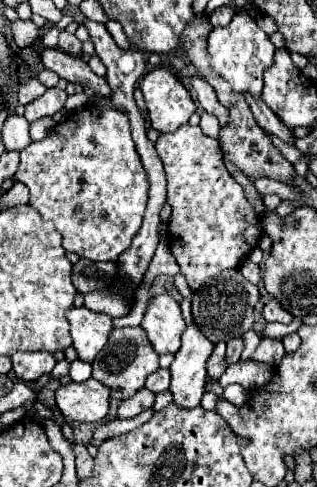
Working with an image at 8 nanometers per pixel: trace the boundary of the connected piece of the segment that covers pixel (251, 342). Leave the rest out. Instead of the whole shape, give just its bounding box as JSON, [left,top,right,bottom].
[241,333,259,361]

